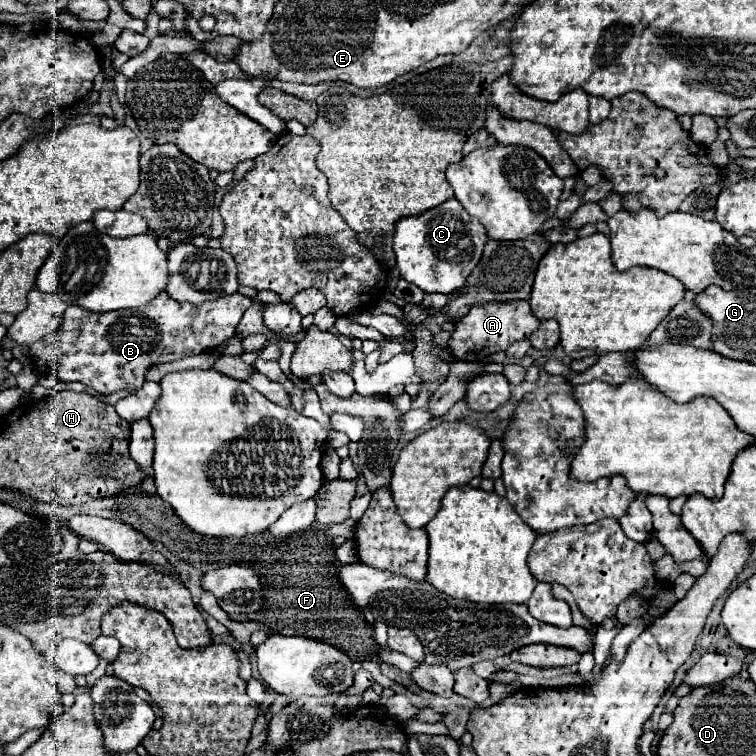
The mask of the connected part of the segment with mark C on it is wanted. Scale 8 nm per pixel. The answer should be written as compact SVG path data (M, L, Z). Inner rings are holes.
M451 198L419 216L399 220L395 224L393 248L397 268L407 282L419 286L423 292L449 294L465 284L467 276L477 266L487 240L483 224L469 216L465 208Z

